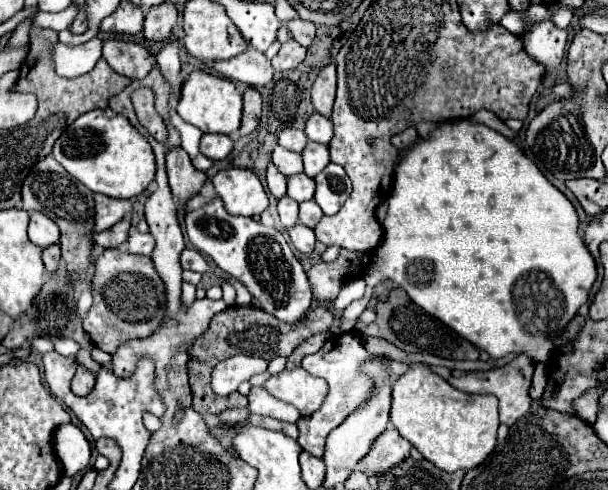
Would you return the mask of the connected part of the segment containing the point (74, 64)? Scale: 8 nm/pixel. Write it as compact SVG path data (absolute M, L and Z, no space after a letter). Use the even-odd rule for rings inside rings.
M101 39L71 47L58 42L53 49L56 73L61 77L74 78L88 73L101 59Z

